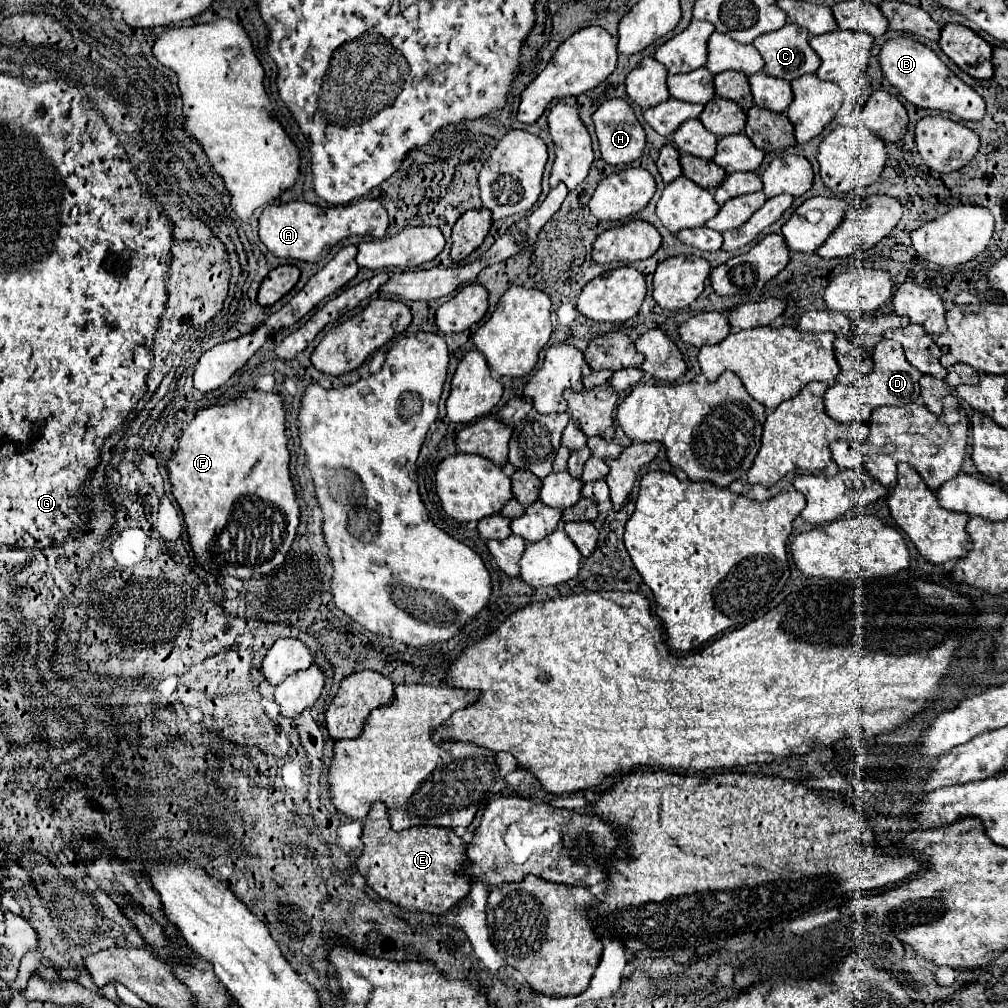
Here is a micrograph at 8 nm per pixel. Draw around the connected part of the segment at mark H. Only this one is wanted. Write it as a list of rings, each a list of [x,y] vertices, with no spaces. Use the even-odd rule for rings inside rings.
[[[604,101],[594,113],[594,125],[600,153],[606,163],[626,167],[642,155],[646,135],[626,101]]]

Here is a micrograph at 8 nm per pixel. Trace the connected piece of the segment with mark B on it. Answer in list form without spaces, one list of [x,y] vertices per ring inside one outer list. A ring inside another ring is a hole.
[[[894,37],[886,41],[880,49],[880,67],[884,77],[890,81],[892,87],[900,91],[900,95],[916,107],[944,111],[960,117],[962,121],[978,121],[984,117],[984,99],[960,81],[942,61],[940,57],[920,41],[910,37]]]

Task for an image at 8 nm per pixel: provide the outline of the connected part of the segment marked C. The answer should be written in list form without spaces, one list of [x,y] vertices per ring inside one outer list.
[[[786,23],[774,33],[756,37],[754,47],[764,59],[764,71],[786,81],[814,73],[820,65],[818,55],[808,45],[808,31],[792,23]]]

